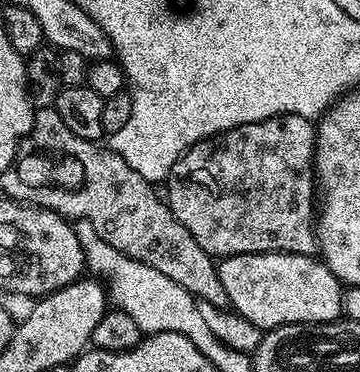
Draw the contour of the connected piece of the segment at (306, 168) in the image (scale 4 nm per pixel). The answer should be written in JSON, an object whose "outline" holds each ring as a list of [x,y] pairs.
{"outline":[[[275,115],[269,119],[263,119],[257,123],[243,123],[234,129],[224,131],[220,135],[211,135],[201,143],[195,143],[188,151],[185,151],[180,159],[172,167],[166,180],[168,195],[166,202],[168,208],[174,213],[174,217],[182,226],[190,231],[190,236],[213,257],[227,257],[229,255],[263,255],[266,251],[283,251],[285,255],[311,255],[318,251],[318,180],[316,178],[316,127],[313,120],[306,115]]]}

